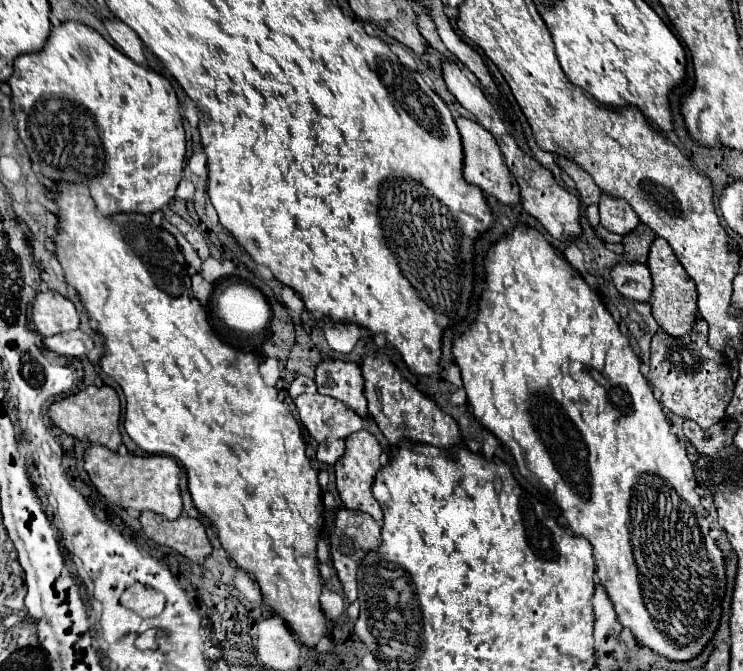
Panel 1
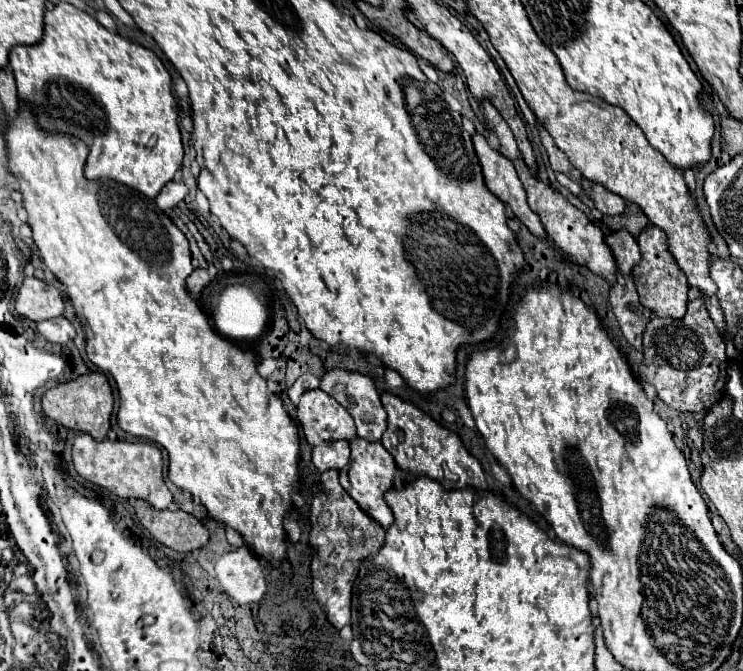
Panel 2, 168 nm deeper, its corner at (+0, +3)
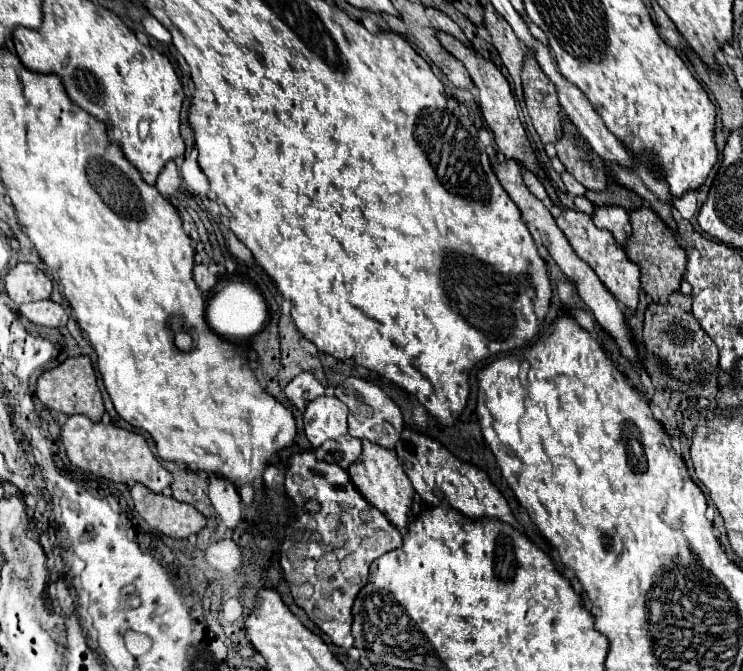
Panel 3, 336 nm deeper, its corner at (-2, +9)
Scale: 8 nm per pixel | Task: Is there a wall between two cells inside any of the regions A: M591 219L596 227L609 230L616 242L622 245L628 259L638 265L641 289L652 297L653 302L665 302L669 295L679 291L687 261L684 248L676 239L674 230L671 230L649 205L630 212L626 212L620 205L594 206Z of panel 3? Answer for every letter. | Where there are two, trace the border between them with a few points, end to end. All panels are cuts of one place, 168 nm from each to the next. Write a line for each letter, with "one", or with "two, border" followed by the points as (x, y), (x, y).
A: two, border (628, 212), (630, 233), (622, 244)

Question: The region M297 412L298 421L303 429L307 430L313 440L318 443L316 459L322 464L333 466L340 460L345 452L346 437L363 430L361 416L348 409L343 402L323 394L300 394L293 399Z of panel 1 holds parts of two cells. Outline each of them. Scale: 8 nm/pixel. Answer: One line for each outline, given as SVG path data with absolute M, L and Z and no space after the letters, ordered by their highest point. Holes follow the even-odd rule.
M300 394L293 399L298 421L317 443L344 439L363 430L361 416L343 402L323 394Z
M332 440L318 443L316 459L322 464L333 466L340 460L345 452L345 440Z

